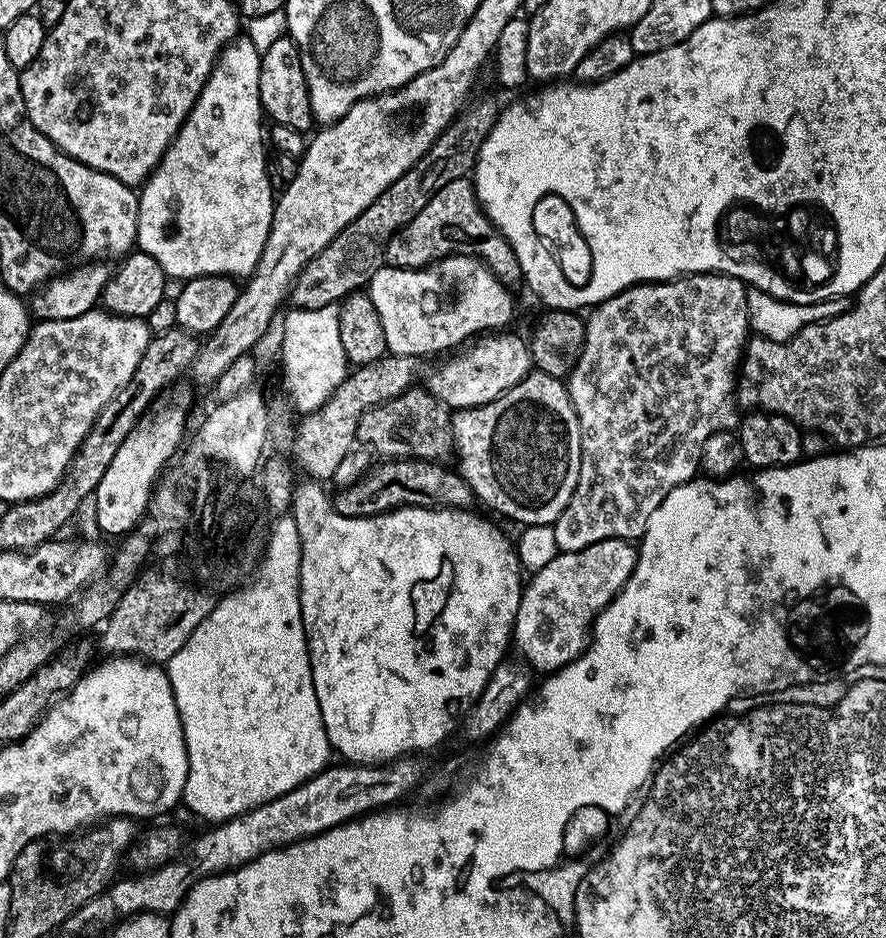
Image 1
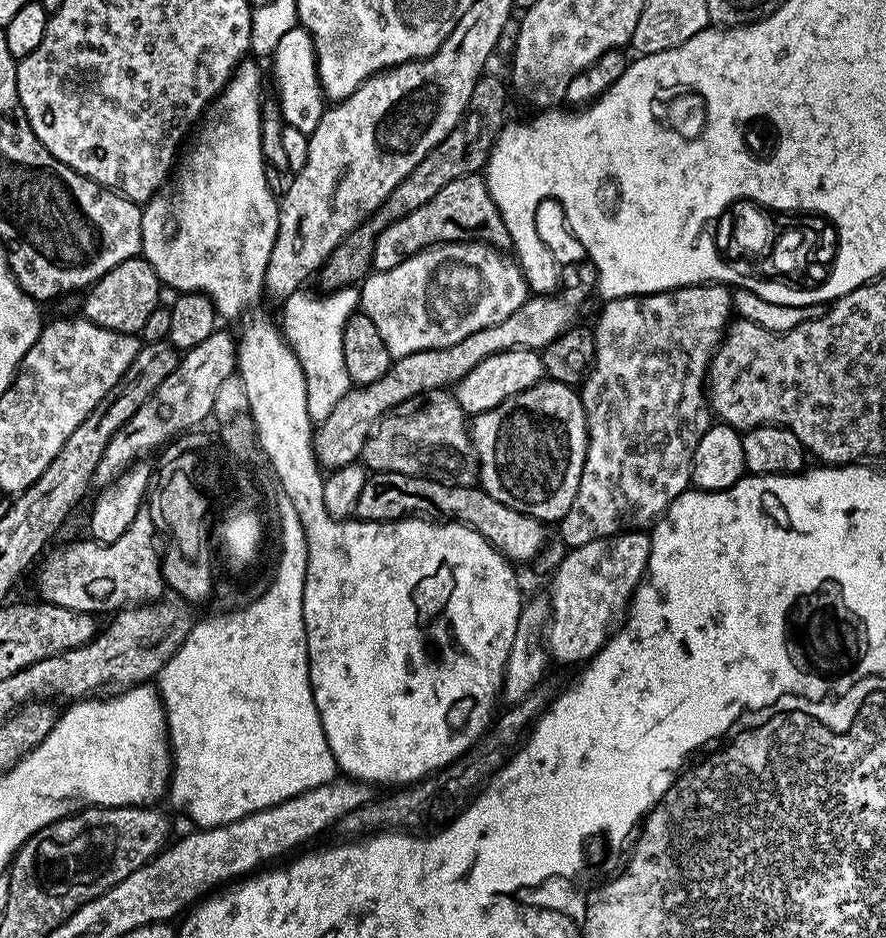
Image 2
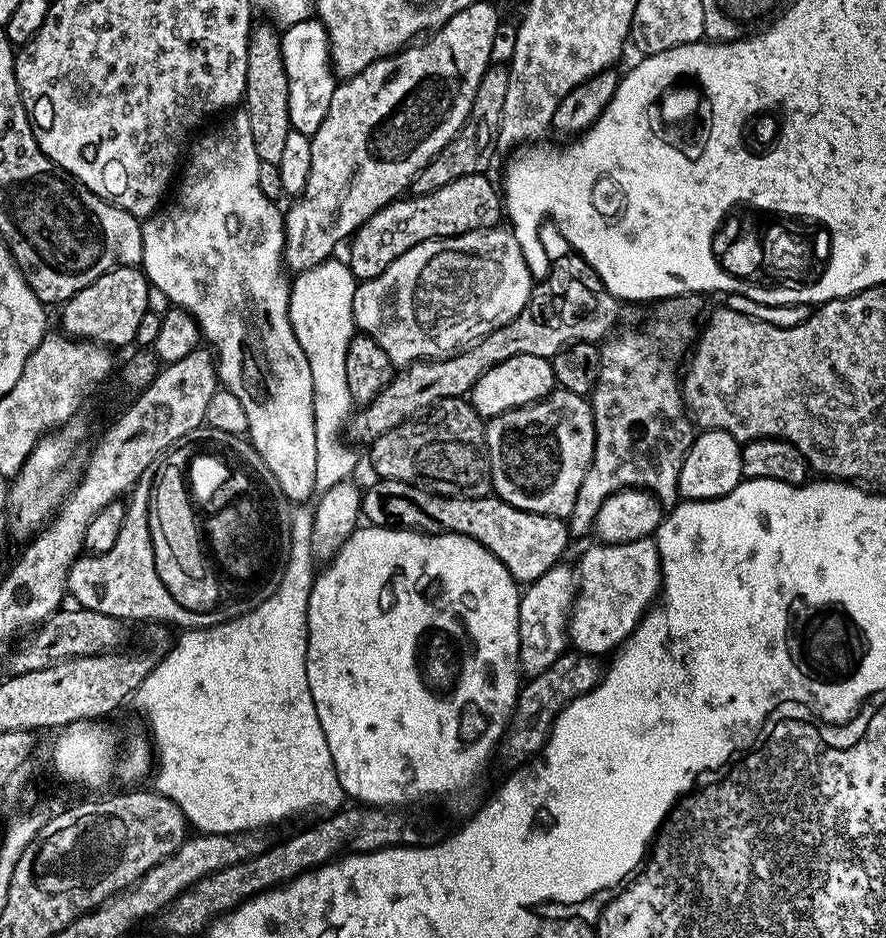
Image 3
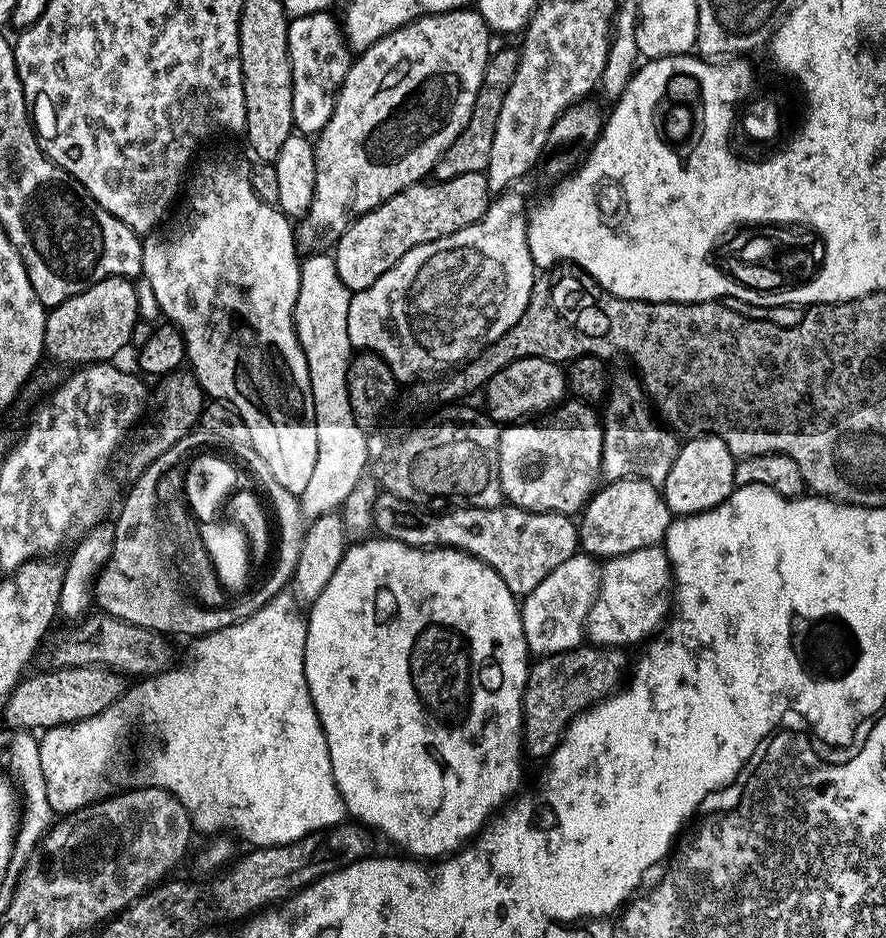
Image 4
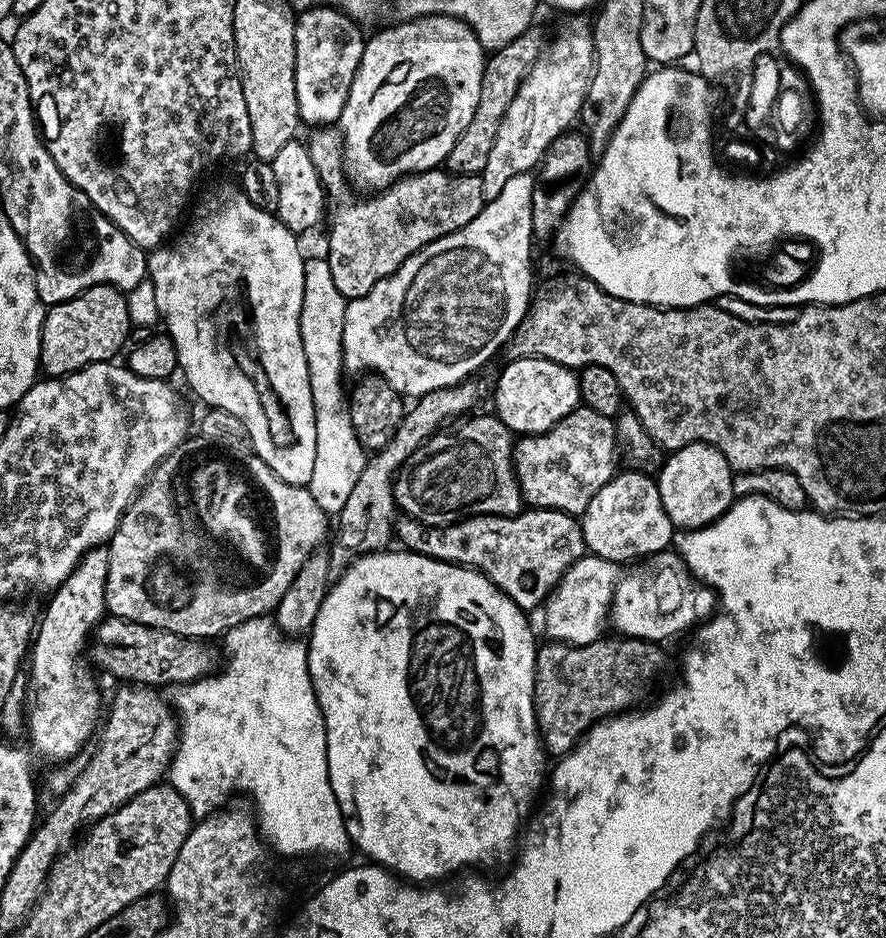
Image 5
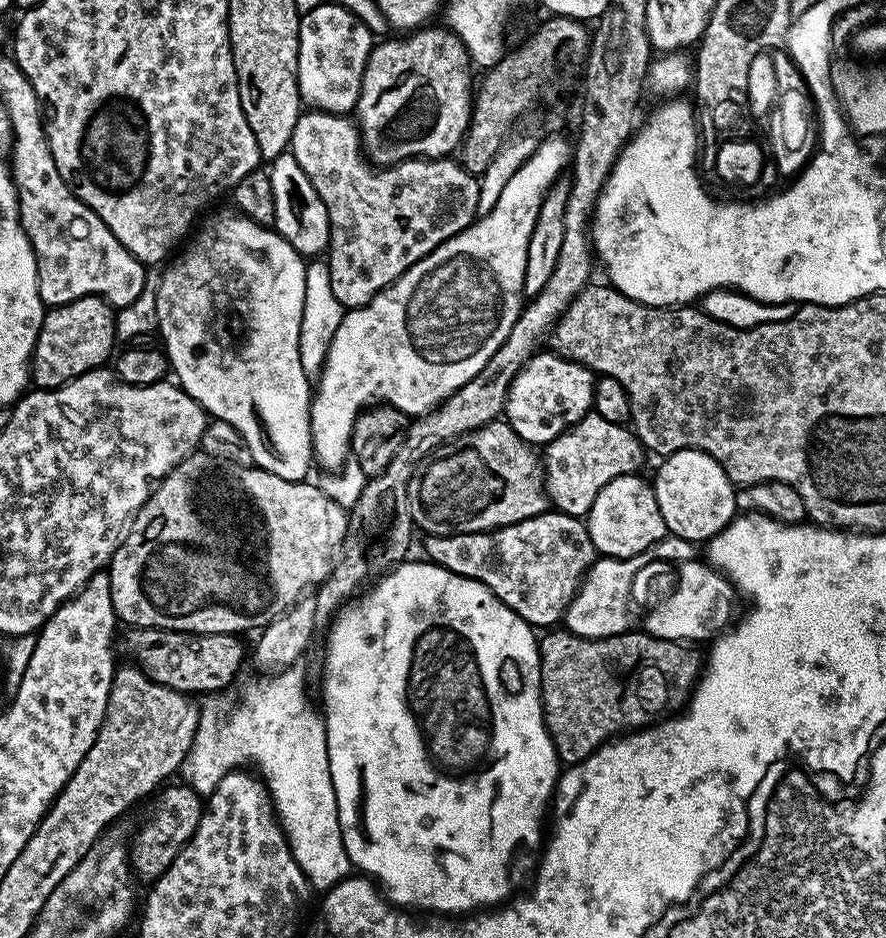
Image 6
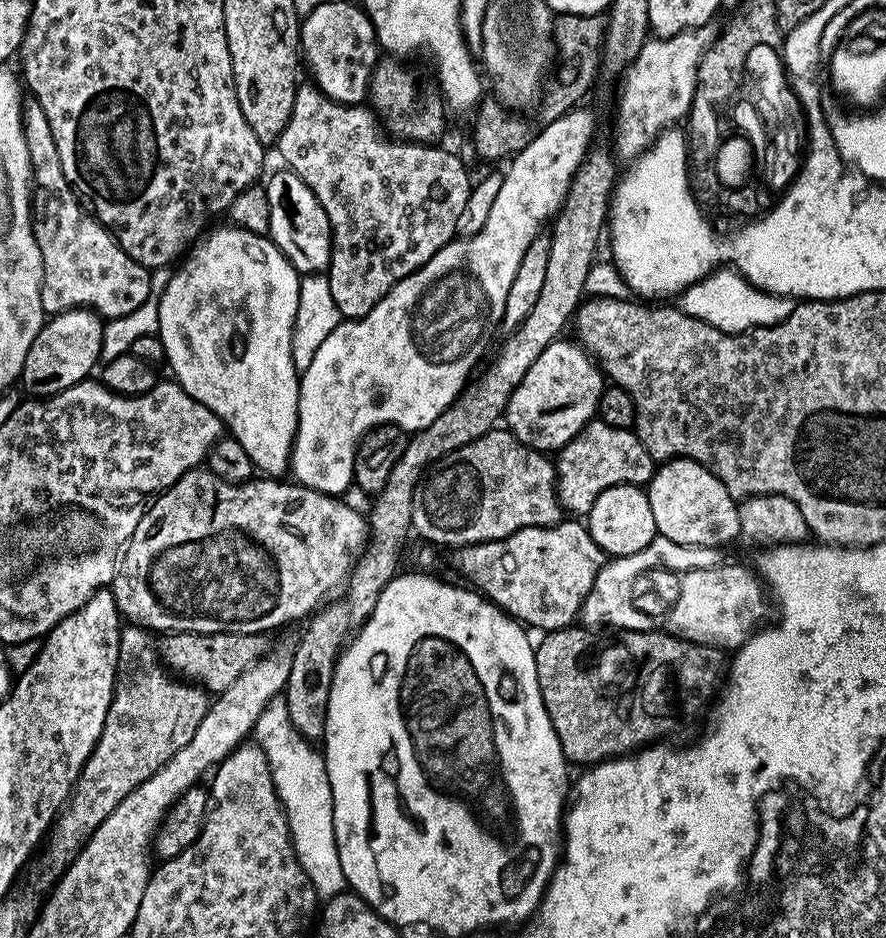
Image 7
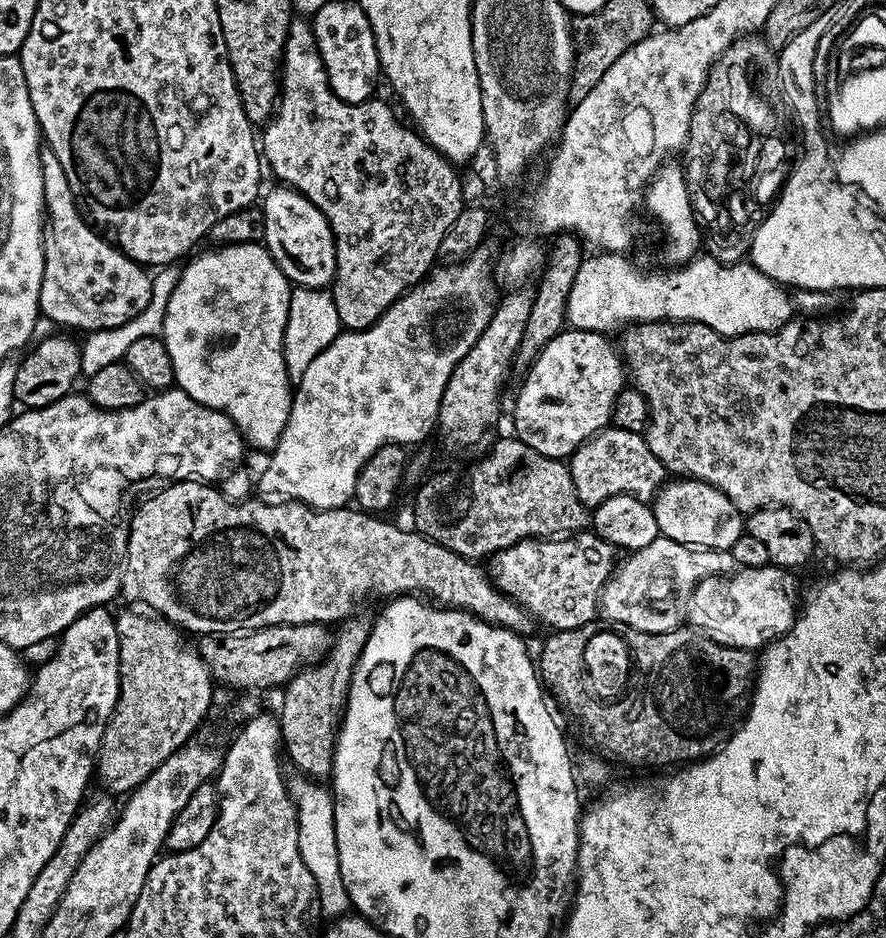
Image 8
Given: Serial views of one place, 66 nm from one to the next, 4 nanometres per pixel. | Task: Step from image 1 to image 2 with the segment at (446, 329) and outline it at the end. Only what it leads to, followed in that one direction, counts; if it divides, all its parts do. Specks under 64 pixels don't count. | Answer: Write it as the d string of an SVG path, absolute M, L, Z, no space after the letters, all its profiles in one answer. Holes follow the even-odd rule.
M457 242L454 244L433 244L418 254L407 256L401 264L385 272L373 271L359 285L359 307L378 326L386 350L393 358L414 354L418 350L434 350L454 346L477 330L494 326L502 318L510 318L518 306L522 306L530 295L520 265L511 255L490 244Z

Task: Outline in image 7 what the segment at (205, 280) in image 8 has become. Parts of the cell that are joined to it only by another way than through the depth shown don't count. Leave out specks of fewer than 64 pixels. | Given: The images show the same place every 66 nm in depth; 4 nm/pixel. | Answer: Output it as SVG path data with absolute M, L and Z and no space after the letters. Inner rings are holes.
M235 226L227 227L216 229L213 227L207 235L197 239L191 245L186 259L179 265L181 268L177 267L173 271L158 306L158 322L160 323L158 335L164 347L164 360L166 364L172 367L172 372L176 375L173 376L175 383L179 384L181 388L185 388L195 400L206 405L219 420L224 421L230 429L231 435L241 444L242 449L246 450L246 454L249 455L255 467L260 472L261 470L264 471L261 473L272 478L280 478L289 471L292 459L292 443L296 440L296 427L298 426L301 373L297 372L294 366L292 335L294 334L294 318L298 314L301 273L294 270L292 263L284 257L282 250L278 250L276 243L268 236L259 236L250 230L242 230Z

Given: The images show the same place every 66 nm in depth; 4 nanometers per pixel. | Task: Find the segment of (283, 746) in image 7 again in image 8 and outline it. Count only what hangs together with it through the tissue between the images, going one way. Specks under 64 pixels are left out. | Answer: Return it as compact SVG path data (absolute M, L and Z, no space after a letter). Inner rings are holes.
M296 774L293 777L288 780L288 792L296 804L298 850L302 854L302 862L306 862L306 870L314 874L321 913L328 918L339 918L349 911L350 905L346 894L346 882L342 882L338 866L338 842L334 826L332 794L323 783L316 783L303 774Z

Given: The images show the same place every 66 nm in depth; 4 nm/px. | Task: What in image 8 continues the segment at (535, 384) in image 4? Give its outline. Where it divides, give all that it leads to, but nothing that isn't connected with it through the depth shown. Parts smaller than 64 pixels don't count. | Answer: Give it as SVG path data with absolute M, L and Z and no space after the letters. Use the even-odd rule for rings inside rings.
M569 327L561 330L532 361L524 376L524 385L516 396L516 409L512 416L516 419L515 439L522 441L530 450L538 450L551 460L571 457L576 447L609 427L612 407L617 394L626 384L626 369L617 345L612 344L602 332L583 332L581 328Z

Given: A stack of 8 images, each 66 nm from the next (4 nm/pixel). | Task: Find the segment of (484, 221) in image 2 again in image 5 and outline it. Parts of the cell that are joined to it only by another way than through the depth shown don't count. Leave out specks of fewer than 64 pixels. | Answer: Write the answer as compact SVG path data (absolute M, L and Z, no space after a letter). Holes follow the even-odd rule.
M447 170L404 176L361 204L348 204L336 212L328 232L326 259L334 286L345 301L362 298L419 248L459 228L465 228L486 203L479 176L453 176Z

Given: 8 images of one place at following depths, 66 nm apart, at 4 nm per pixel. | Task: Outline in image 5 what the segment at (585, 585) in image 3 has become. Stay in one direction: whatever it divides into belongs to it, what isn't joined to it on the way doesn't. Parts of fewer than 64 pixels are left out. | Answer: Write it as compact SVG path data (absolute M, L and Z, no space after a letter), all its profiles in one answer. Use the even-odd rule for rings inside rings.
M658 552L647 563L649 564L645 568L640 568L629 576L628 573L621 575L616 584L610 624L611 627L616 627L615 631L619 635L632 636L635 640L665 642L664 640L678 635L679 632L687 633L716 611L718 597L715 591L693 579L684 567L684 560L679 552Z

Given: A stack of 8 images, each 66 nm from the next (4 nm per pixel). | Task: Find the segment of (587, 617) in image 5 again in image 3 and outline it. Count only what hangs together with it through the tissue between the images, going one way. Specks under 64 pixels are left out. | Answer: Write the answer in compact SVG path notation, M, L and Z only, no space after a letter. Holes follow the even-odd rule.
M564 562L556 564L550 570L546 570L542 578L532 581L523 589L518 610L518 650L520 671L525 677L542 674L542 670L546 670L546 666L565 655L569 647L568 621L572 601L576 599L578 577L575 571L566 565Z

